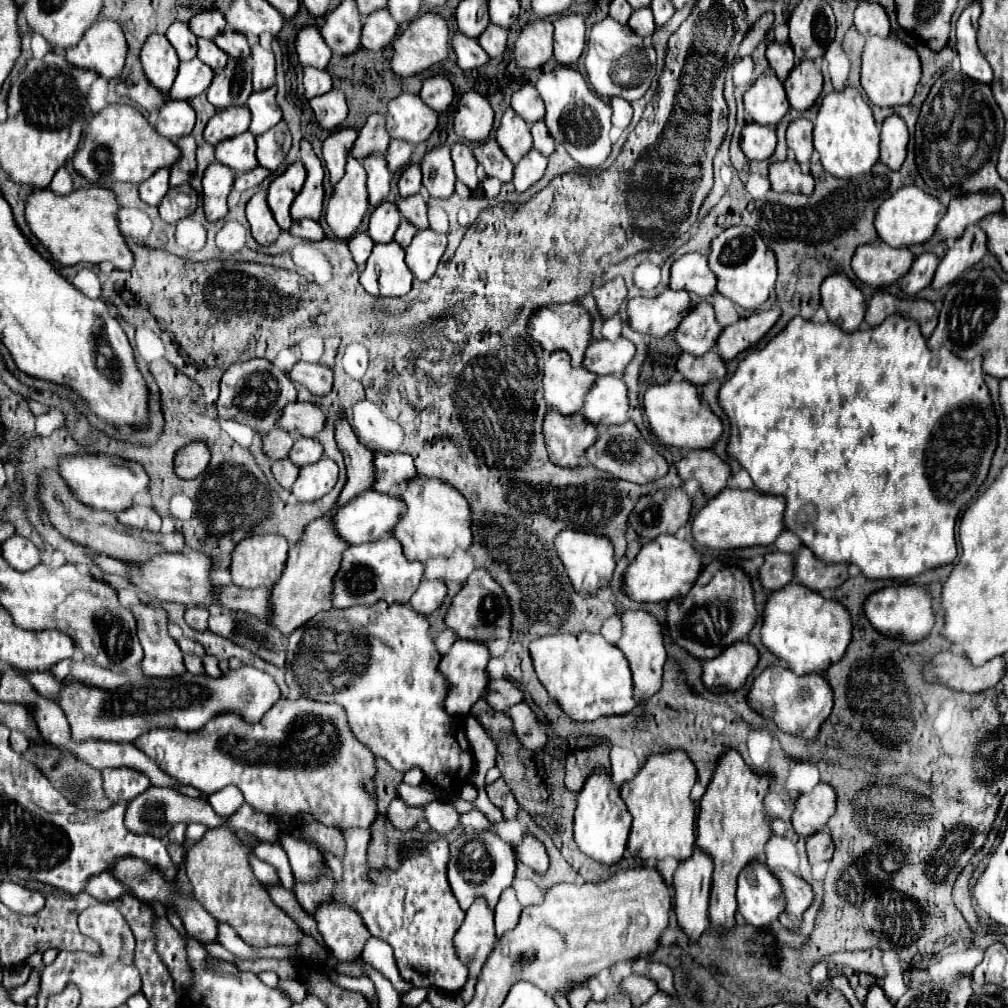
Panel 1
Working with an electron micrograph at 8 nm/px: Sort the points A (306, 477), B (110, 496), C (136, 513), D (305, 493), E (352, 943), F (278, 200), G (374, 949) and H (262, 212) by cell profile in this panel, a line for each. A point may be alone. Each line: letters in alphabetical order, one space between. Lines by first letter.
A D
B
C
E
F
G
H

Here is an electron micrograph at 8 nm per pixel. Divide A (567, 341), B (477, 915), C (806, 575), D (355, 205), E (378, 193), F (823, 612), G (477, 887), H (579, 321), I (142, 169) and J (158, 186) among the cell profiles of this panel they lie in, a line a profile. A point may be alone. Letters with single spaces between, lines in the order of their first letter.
A H
B
C
D
E
F
G
I
J

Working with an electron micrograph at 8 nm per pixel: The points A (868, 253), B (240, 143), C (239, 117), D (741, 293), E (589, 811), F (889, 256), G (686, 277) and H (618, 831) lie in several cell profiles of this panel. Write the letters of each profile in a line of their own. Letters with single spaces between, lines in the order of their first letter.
A F
B
C
D
E H
G

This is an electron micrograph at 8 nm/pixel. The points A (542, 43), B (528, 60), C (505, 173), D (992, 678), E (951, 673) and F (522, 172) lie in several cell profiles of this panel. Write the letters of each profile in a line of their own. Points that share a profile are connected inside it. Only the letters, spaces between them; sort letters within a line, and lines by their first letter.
A B
C
D E
F

